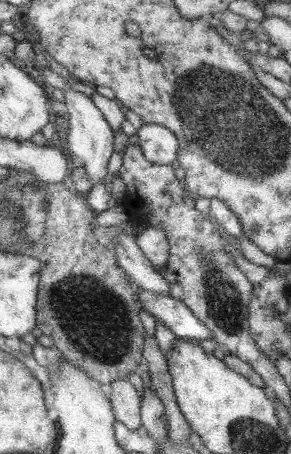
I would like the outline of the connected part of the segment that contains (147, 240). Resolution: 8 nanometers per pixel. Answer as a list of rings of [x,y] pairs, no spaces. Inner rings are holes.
[[[145,226],[136,237],[136,243],[145,257],[155,268],[163,271],[170,260],[171,251],[170,239],[167,238],[166,230],[162,227]]]

